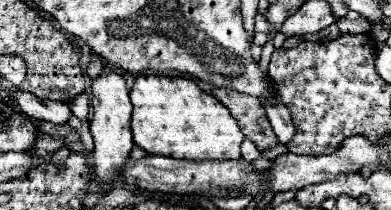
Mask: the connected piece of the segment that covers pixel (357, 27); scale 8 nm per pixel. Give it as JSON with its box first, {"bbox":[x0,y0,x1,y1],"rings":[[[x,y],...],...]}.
{"bbox":[336,17,369,34],"rings":[[[343,17],[343,18],[337,19],[336,24],[337,24],[341,34],[365,33],[369,27],[367,24],[367,20],[364,18],[359,18],[356,20],[349,20],[349,19],[346,19],[345,17]]]}

